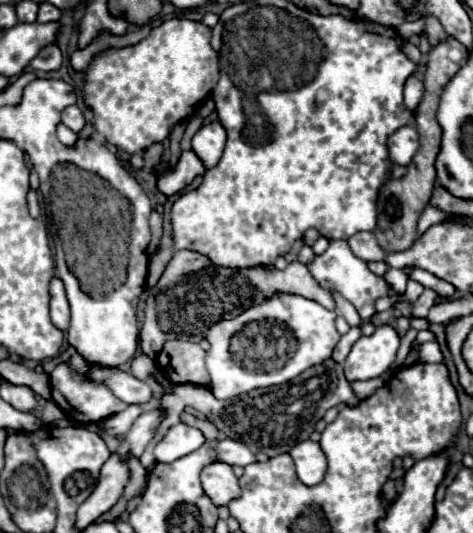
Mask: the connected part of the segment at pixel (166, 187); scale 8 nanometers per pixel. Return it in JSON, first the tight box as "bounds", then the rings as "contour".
{"bounds":[157,152,205,196],"contour":[[[181,152],[179,162],[173,168],[165,168],[157,174],[157,188],[165,196],[173,196],[187,184],[191,184],[199,174],[205,174],[205,166],[201,166],[201,160],[193,152]]]}

